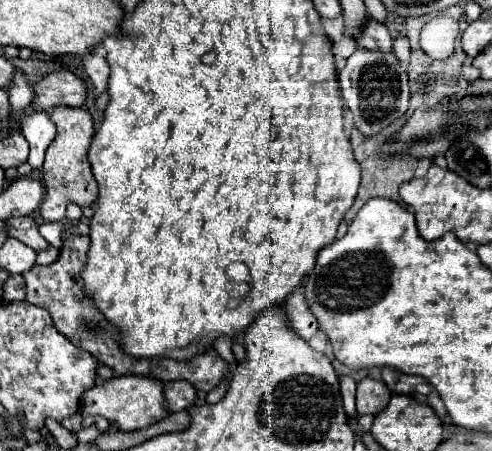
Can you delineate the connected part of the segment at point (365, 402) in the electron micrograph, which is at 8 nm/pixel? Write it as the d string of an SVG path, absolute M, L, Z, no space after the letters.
M364 377L356 385L356 411L358 415L366 415L366 413L376 415L388 405L390 397L392 397L390 389L380 379Z

